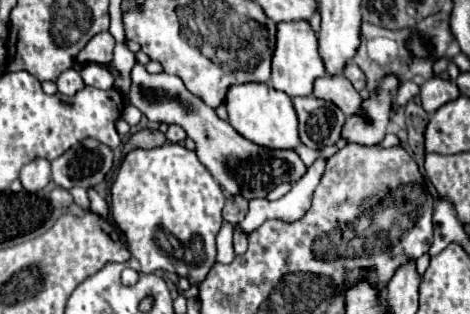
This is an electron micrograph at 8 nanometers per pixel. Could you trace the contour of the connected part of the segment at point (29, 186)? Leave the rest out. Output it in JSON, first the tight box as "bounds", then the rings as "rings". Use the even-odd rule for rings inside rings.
{"bounds":[21,158,51,192],"rings":[[[37,158],[33,162],[29,162],[23,170],[21,170],[21,184],[27,192],[39,192],[43,190],[49,180],[51,180],[51,164],[43,158]]]}

